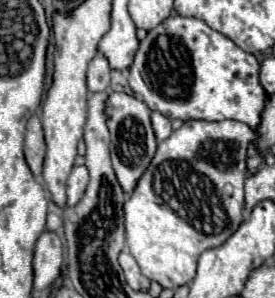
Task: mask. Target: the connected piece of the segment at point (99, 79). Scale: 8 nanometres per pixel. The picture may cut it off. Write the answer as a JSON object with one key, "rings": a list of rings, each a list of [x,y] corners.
{"rings":[[[96,55],[88,65],[88,89],[90,91],[106,91],[110,85],[110,65],[104,55]]]}

